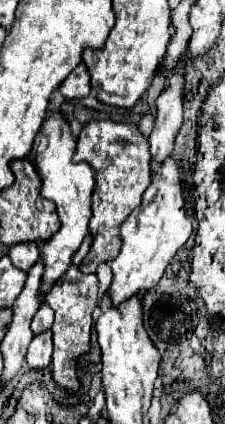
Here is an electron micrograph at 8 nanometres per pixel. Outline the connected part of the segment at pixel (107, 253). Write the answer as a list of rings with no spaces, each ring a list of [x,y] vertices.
[[[110,119],[88,121],[80,131],[74,157],[76,161],[90,163],[96,177],[90,219],[90,233],[94,235],[94,243],[90,255],[86,255],[84,263],[80,265],[82,273],[96,273],[100,263],[112,261],[118,255],[118,229],[122,221],[132,213],[132,209],[138,207],[146,185],[152,181],[148,139],[140,133],[136,123],[116,123]]]

